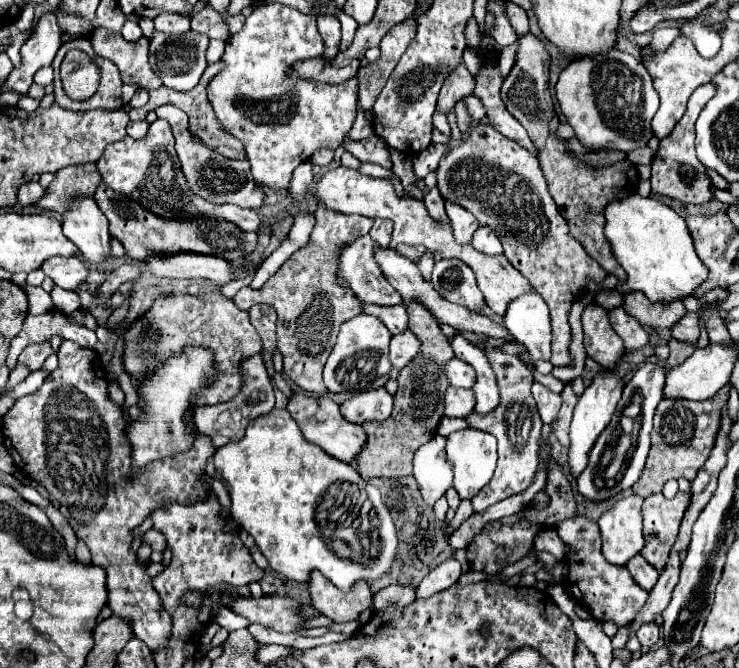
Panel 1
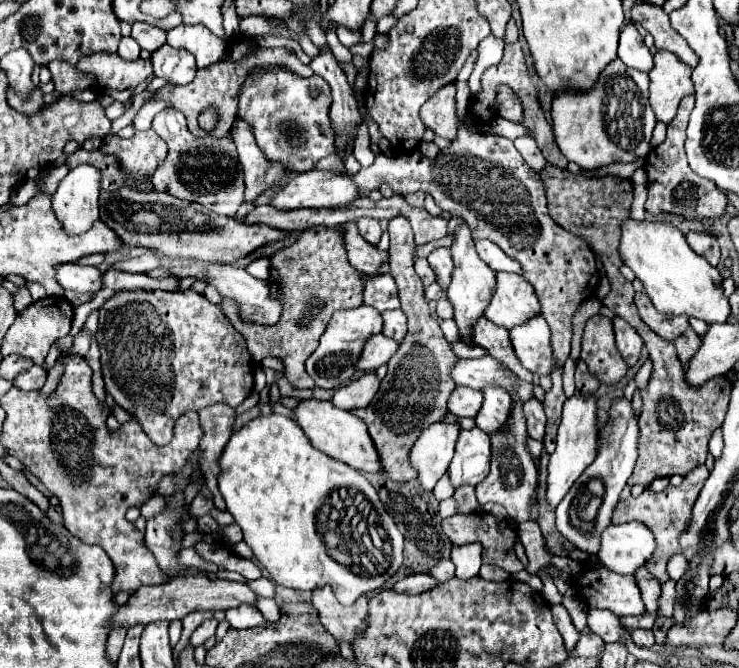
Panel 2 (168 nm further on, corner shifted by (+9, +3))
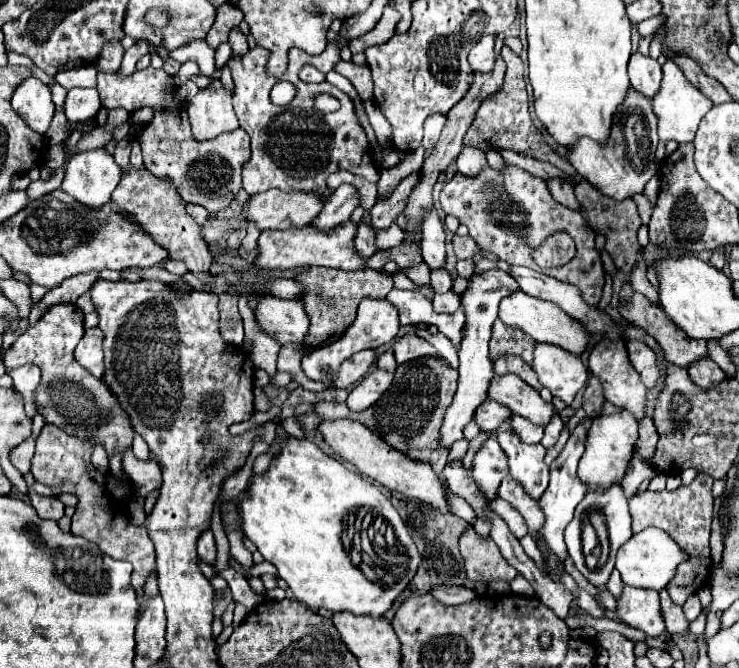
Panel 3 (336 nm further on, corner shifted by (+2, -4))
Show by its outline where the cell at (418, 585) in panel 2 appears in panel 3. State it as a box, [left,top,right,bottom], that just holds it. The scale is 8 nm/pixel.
[431,586,479,604]

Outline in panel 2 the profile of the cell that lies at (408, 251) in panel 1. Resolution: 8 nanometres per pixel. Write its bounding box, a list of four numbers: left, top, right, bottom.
[352,217,458,481]

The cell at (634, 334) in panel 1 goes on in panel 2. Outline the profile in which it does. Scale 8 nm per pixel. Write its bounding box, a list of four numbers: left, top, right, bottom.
[612,317,642,365]

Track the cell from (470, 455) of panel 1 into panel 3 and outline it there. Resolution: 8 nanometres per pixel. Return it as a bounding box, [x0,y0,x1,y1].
[473,436,509,500]

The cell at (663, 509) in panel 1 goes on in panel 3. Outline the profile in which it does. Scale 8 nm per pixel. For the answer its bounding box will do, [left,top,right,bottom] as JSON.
[629,474,713,604]

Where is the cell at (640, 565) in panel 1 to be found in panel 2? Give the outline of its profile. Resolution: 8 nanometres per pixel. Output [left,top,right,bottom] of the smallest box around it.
[634,567,660,613]

